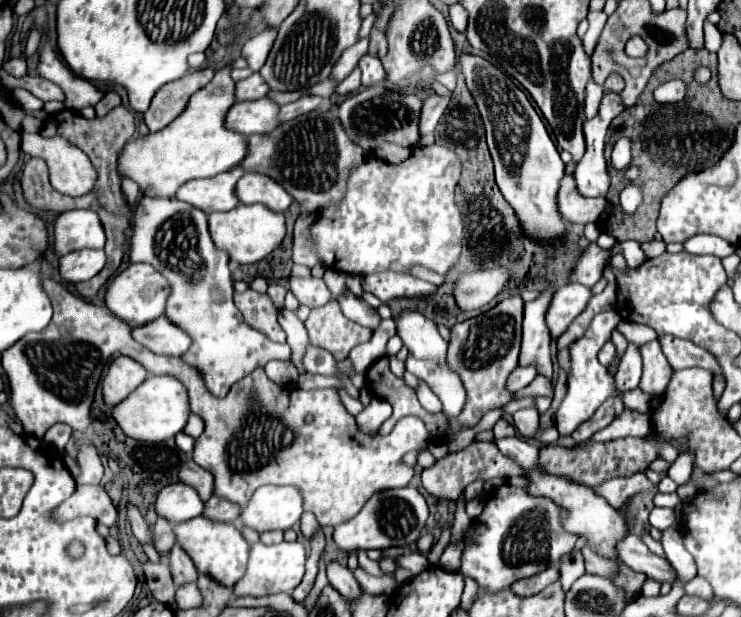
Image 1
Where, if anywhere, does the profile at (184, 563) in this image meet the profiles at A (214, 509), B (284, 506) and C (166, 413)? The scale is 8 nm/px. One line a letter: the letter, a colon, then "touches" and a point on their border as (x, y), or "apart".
A: apart
B: apart
C: apart

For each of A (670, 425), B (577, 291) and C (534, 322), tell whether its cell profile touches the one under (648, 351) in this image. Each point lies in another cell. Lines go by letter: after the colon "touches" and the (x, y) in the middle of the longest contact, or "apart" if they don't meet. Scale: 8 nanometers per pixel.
A: touches (668, 383)
B: apart
C: apart

